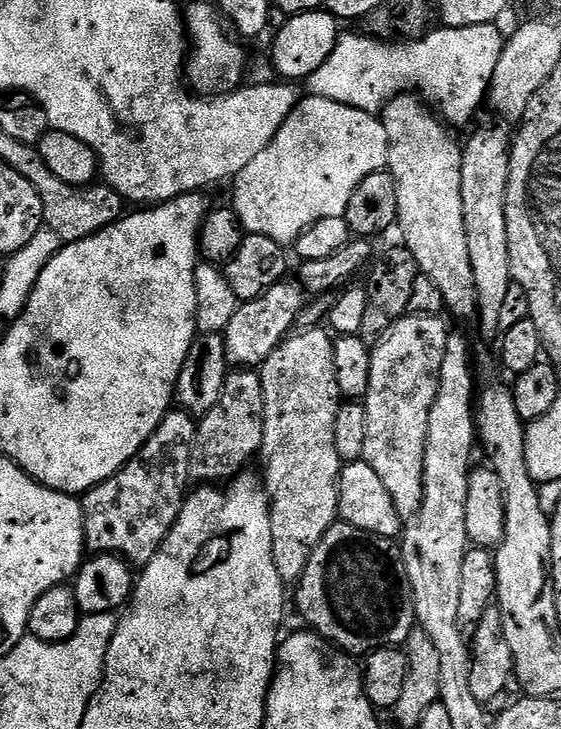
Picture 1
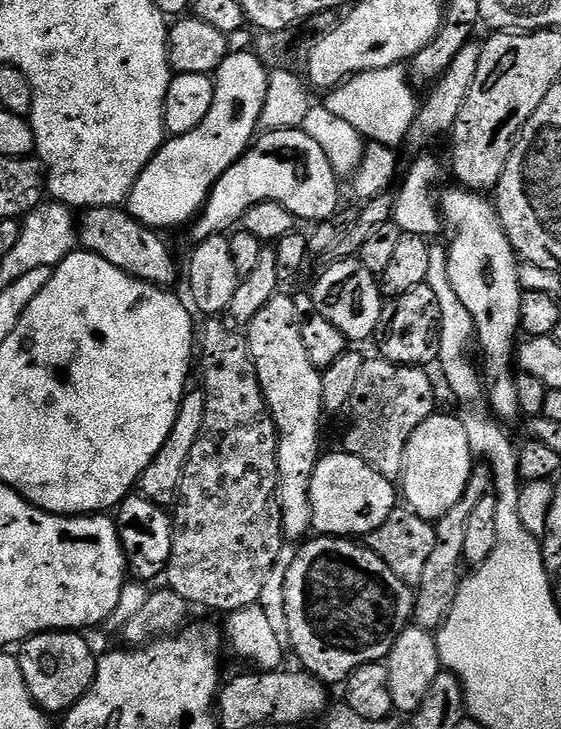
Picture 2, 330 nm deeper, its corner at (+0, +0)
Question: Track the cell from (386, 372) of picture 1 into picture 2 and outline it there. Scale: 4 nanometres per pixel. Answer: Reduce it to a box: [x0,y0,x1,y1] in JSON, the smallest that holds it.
[343,359,437,478]

